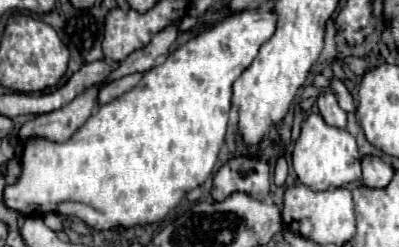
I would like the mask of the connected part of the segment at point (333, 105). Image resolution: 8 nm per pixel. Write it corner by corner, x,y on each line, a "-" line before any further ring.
330,90
320,92
316,104
318,104
320,116
324,118
326,124
336,126
336,128
346,128
346,112
338,106
338,100

